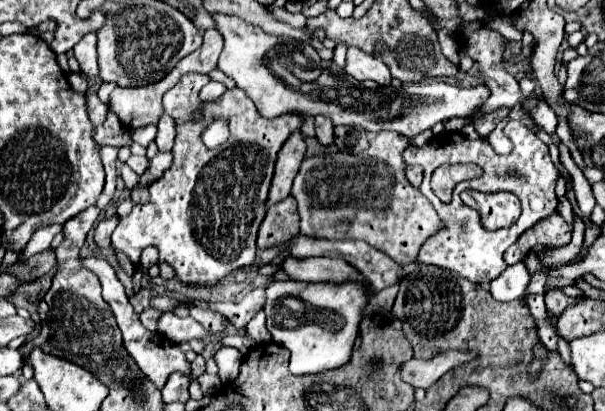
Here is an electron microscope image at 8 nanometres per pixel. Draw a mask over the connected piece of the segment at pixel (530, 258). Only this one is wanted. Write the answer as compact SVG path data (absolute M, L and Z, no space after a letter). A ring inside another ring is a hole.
M531 251L531 253L527 253L527 255L525 255L523 265L529 269L529 275L533 277L533 273L537 273L537 271L541 269L541 265L543 265L543 263L541 263L541 259L537 257L537 253L535 253L535 251Z

